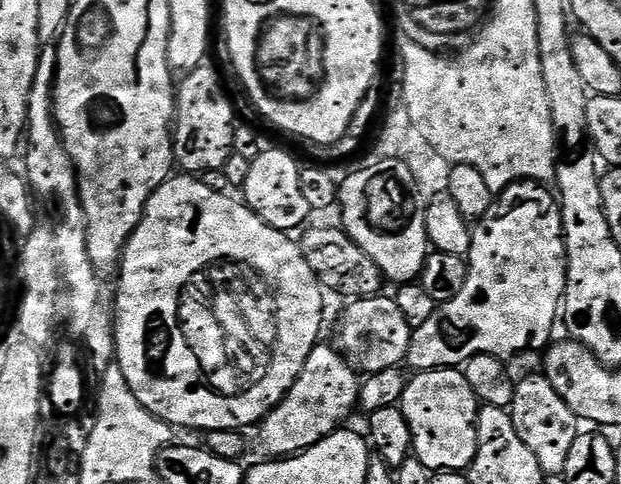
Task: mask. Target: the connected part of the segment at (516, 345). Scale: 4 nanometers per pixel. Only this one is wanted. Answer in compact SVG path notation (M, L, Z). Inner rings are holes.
M525 180L511 182L507 185L502 193L498 195L495 207L491 207L486 212L486 216L474 225L470 251L465 257L467 259L467 274L464 287L461 288L452 301L440 303L436 307L433 316L429 316L425 323L412 329L406 360L406 365L411 366L412 371L459 368L477 354L493 355L495 358L509 360L511 356L515 356L529 347L533 350L540 349L539 351L542 351L552 341L553 324L557 322L556 318L561 308L560 304L562 303L564 290L567 287L567 252L564 248L563 221L558 210L558 203L554 193L544 183Z

